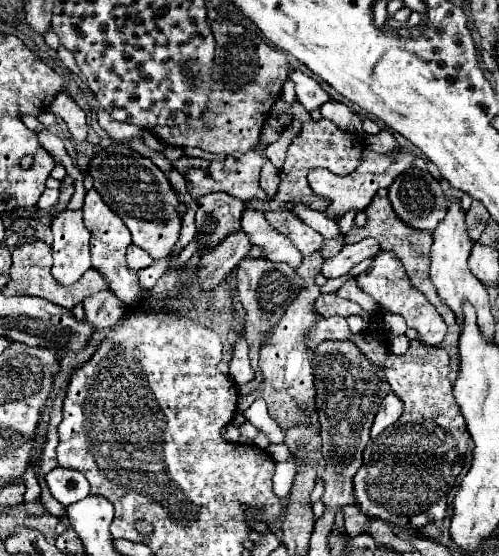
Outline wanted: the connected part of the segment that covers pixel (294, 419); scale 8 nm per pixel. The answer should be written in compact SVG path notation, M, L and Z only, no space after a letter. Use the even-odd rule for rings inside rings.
M313 252L311 256L303 258L301 266L295 268L295 274L303 280L303 288L299 292L299 296L293 300L293 304L285 310L281 322L275 326L273 330L273 340L271 344L265 344L261 346L261 360L259 360L259 368L263 372L263 384L247 394L247 396L241 396L239 398L239 410L247 410L255 398L263 398L267 402L267 408L269 408L269 414L273 420L277 420L283 428L289 428L289 426L295 426L299 422L305 422L309 424L309 414L313 412L313 406L315 406L315 384L313 376L313 364L311 364L311 358L309 358L309 348L307 348L307 334L309 330L319 322L323 320L321 314L317 314L313 310L313 302L315 298L319 296L319 286L315 284L315 278L321 274L321 266L323 266L323 258L319 252ZM299 404L307 404L305 406L305 412L301 414L299 412Z

